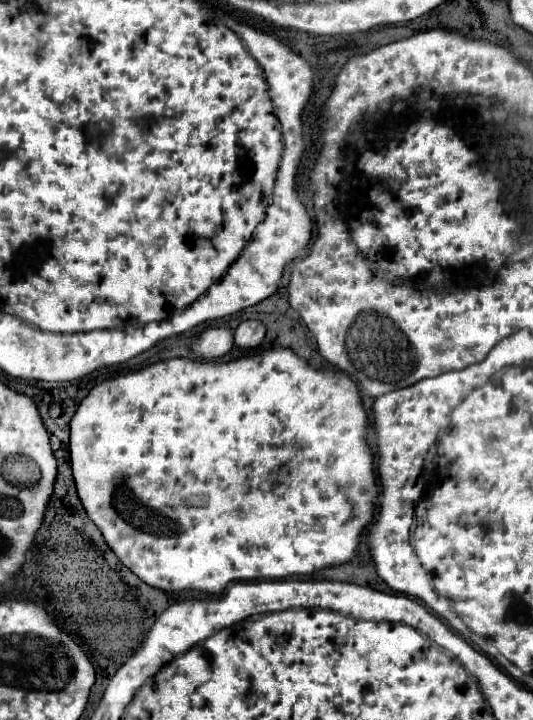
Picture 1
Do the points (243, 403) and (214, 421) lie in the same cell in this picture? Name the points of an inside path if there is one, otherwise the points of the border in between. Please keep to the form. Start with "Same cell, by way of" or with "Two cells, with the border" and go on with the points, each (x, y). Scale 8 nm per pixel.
Same cell, by way of (229, 416)

